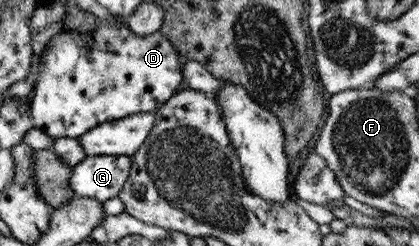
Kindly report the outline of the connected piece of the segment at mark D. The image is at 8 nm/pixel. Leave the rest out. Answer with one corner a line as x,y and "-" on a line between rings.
96,20
95,28
89,34
78,34
77,32
57,32
51,40
47,42
43,54
41,54
41,68
39,68
39,77
35,82
35,87
28,99
29,107
31,108
30,116
35,122
35,128
47,133
54,140
61,139
63,137
75,137
79,138
81,135
90,131
93,127
97,127
100,124
106,123
106,121
112,121
117,119
124,119
131,115
139,113
148,113
149,111
155,111
161,108
171,95
179,92
181,85
183,85
183,64
179,62
179,55
182,55
177,48
173,47
173,43
169,38
163,37
163,34
159,31
153,32
146,37
141,37
129,28
128,20
107,20
107,22
99,22

